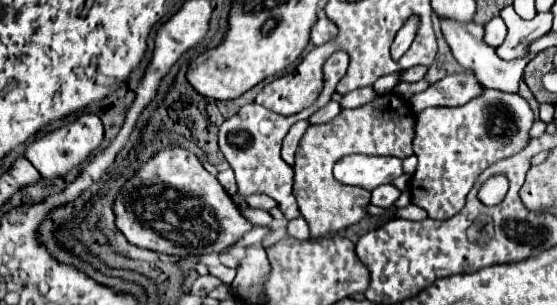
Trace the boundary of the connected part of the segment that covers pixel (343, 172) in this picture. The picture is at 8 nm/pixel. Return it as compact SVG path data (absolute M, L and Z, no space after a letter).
M349 154L335 164L333 174L341 184L373 190L373 188L377 188L381 184L389 184L397 176L401 176L403 160L399 160L395 156Z

